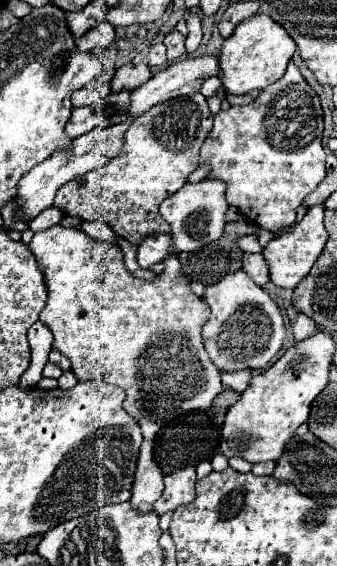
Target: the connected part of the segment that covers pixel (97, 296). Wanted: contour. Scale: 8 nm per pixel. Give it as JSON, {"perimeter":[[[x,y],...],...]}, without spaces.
{"perimeter":[[[52,225],[34,233],[28,249],[36,257],[36,263],[44,275],[48,299],[38,319],[52,331],[52,345],[70,359],[72,371],[80,381],[96,379],[102,383],[118,385],[126,391],[124,407],[132,417],[138,419],[144,435],[130,505],[138,513],[150,513],[162,495],[162,471],[152,461],[152,445],[156,433],[180,413],[208,409],[212,399],[222,391],[220,371],[216,371],[214,363],[208,359],[200,339],[200,327],[208,319],[208,305],[190,291],[190,281],[182,275],[181,264],[175,256],[164,260],[160,279],[144,281],[136,279],[126,269],[118,245],[94,239],[82,229]]]}

